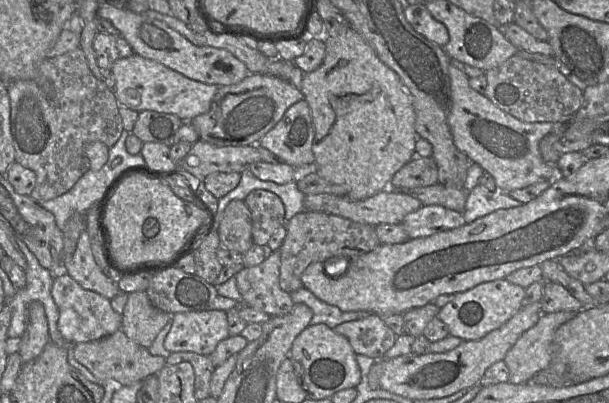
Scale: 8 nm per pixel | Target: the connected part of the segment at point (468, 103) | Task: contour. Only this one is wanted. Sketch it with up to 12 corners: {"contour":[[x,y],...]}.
{"contour":[[451,62],[455,146],[509,193],[552,181],[540,141]]}

